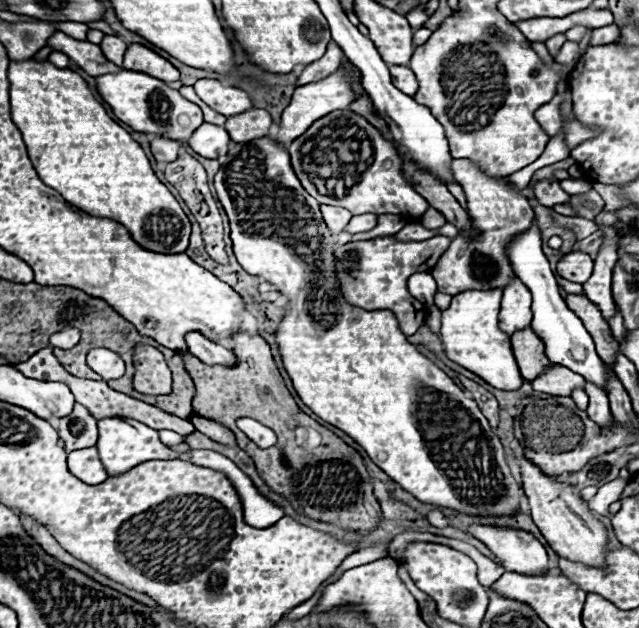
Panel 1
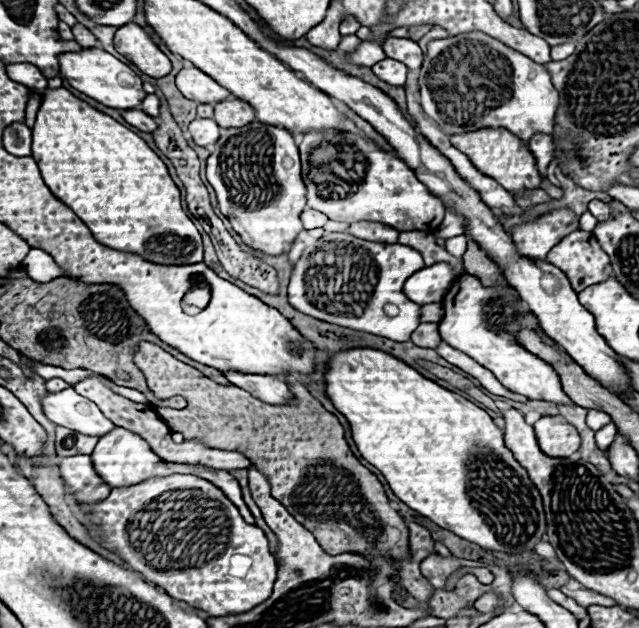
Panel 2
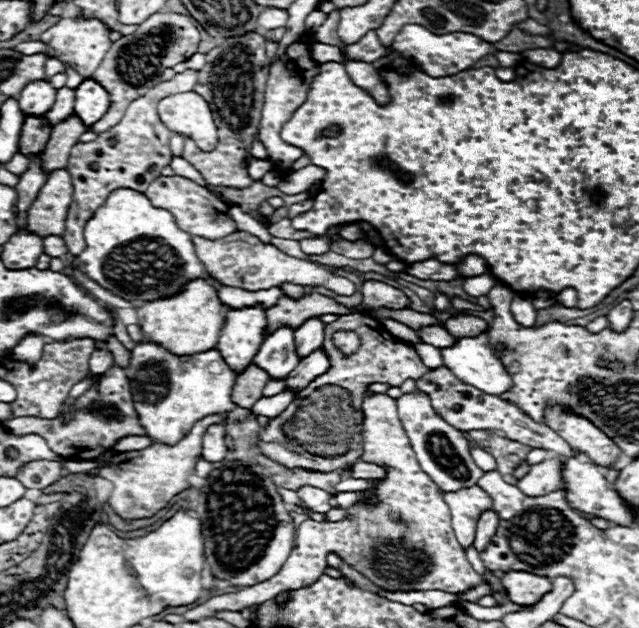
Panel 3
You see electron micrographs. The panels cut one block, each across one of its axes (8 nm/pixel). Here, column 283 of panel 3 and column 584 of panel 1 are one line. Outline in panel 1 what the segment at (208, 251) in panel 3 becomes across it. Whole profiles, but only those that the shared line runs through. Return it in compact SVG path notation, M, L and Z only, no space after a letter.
M570 252L556 264L556 272L570 282L584 284L592 276L592 258L586 252Z

